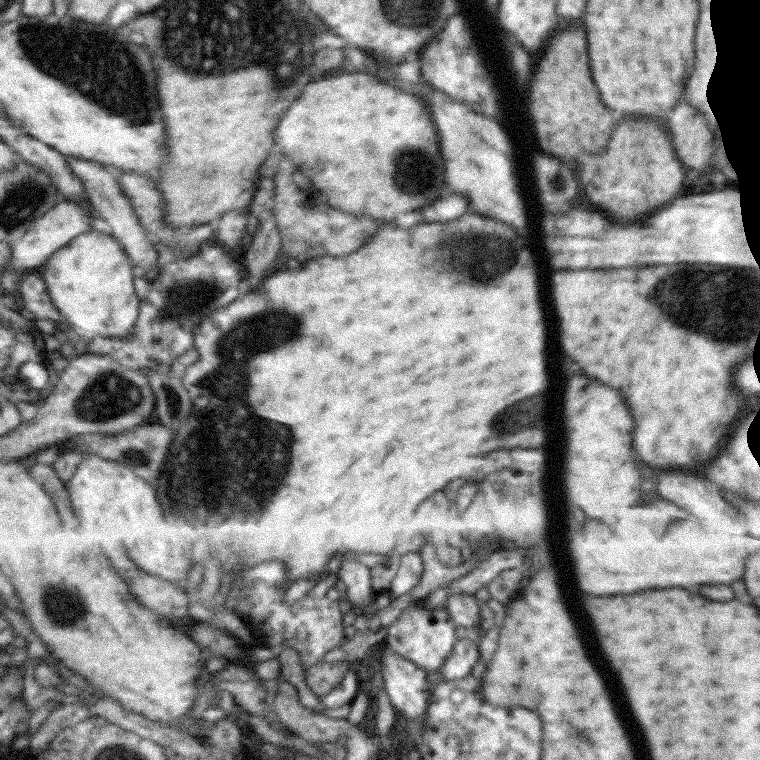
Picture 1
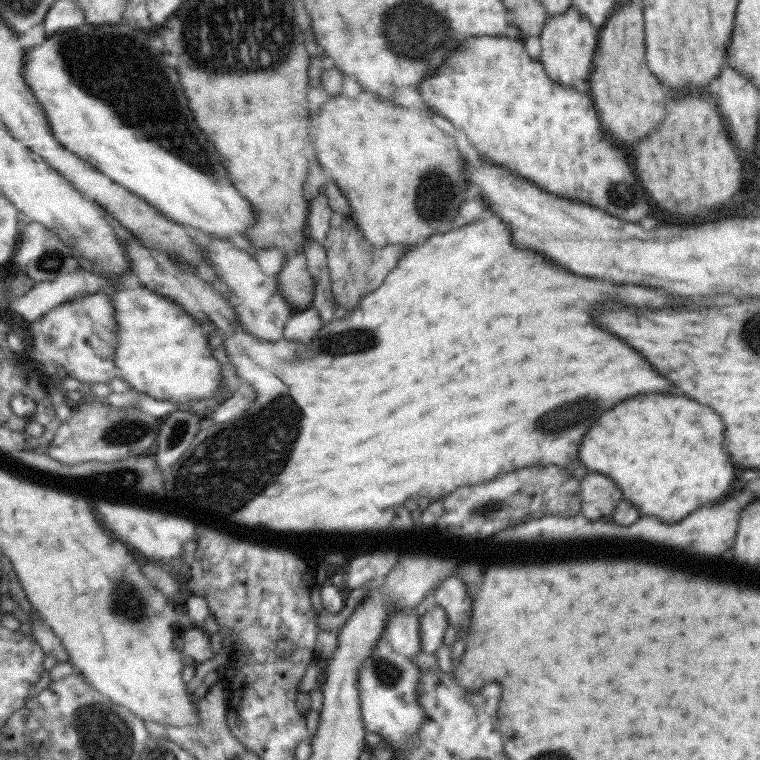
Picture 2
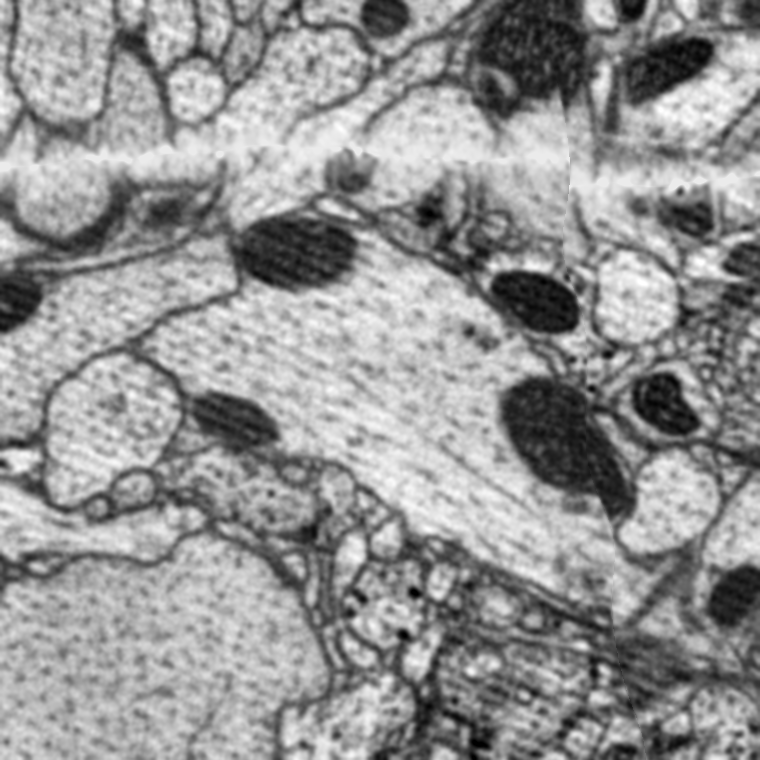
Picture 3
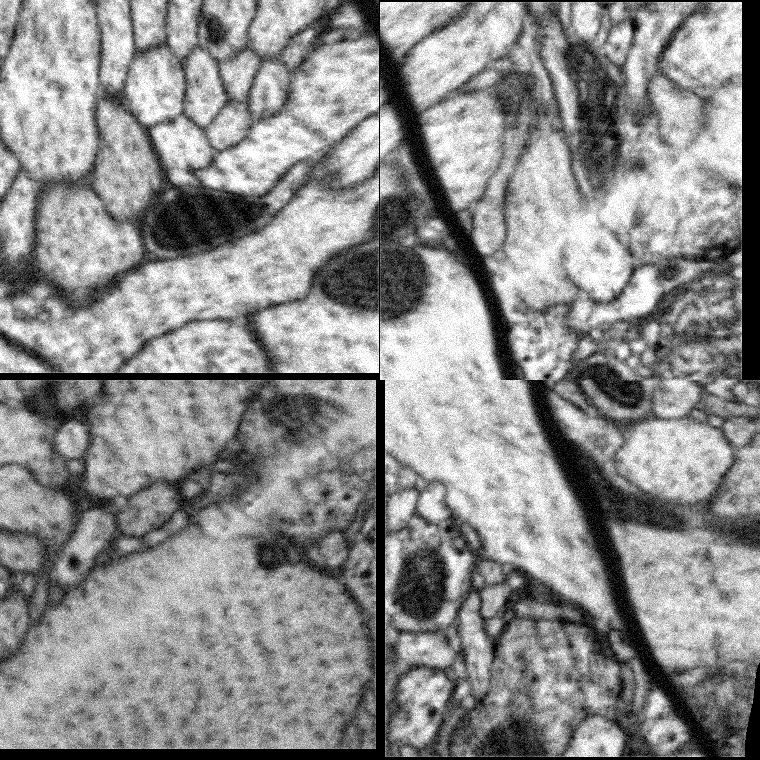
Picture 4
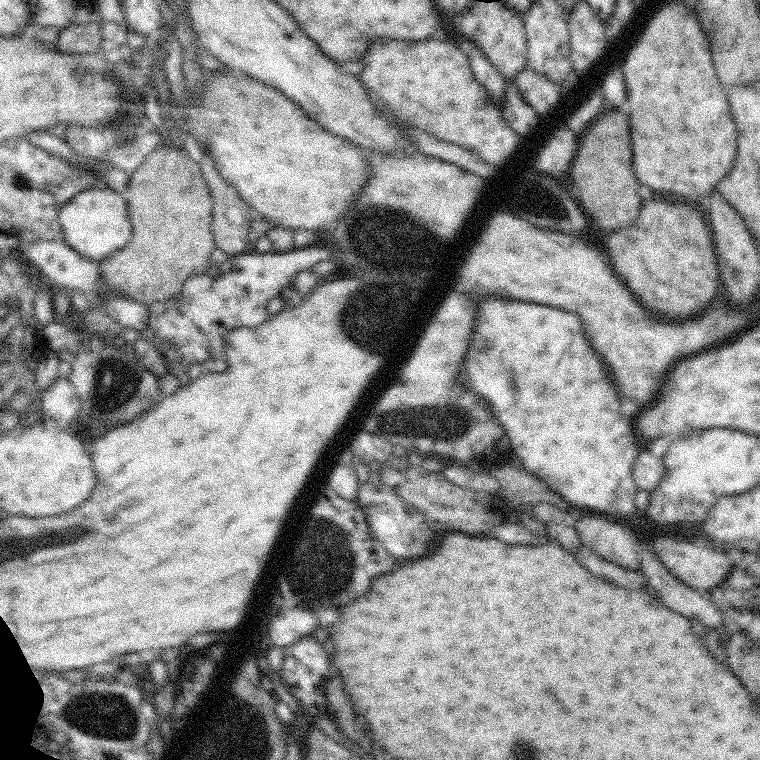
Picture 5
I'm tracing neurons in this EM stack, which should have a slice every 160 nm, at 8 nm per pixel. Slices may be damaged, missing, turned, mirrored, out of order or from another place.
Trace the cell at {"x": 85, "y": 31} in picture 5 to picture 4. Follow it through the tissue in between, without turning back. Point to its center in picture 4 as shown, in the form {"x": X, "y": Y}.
{"x": 678, "y": 115}

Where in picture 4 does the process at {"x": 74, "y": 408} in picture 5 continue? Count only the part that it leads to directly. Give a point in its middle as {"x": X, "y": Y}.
{"x": 671, "y": 398}

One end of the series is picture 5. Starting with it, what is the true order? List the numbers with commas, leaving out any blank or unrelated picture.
5, 4, 3, 1, 2

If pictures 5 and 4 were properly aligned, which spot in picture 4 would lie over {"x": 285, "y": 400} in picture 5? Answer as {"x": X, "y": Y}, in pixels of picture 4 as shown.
{"x": 489, "y": 379}

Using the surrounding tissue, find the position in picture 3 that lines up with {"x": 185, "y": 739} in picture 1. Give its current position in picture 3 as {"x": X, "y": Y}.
{"x": 612, "y": 718}

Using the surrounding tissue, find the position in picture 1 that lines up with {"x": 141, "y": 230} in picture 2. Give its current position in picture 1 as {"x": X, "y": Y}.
{"x": 110, "y": 209}

